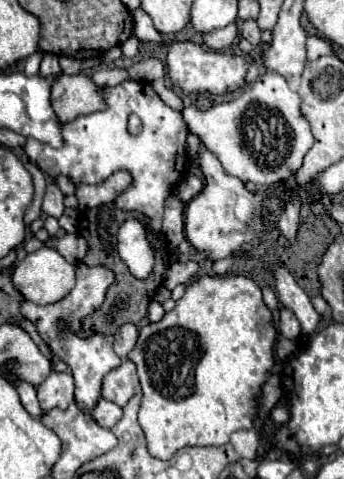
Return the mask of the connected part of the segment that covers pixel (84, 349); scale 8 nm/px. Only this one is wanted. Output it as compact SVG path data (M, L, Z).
M83 262L75 266L75 272L77 272L77 284L63 300L47 306L37 306L25 300L21 304L21 314L37 326L41 338L51 348L51 354L61 358L69 366L75 378L75 404L79 404L79 408L83 410L93 410L93 406L99 400L103 376L113 368L117 368L121 364L121 358L113 350L113 336L95 332L93 336L81 338L79 332L81 332L81 322L87 316L93 316L101 308L107 288L113 284L115 276L107 266L87 266Z

